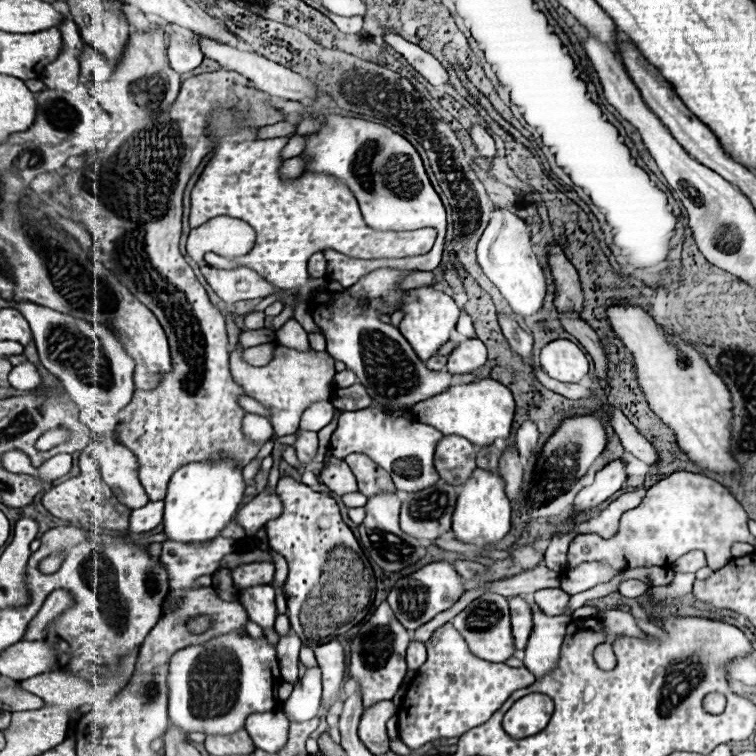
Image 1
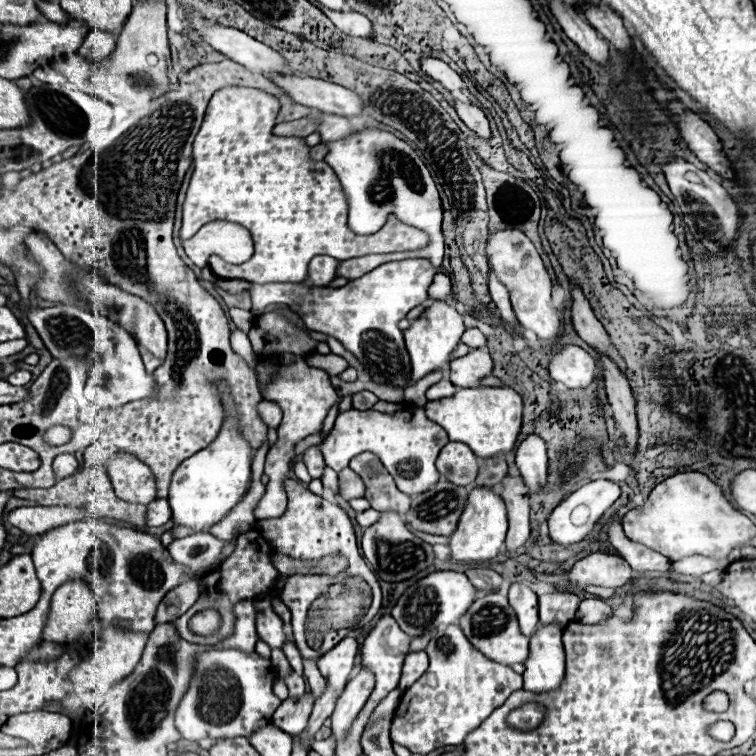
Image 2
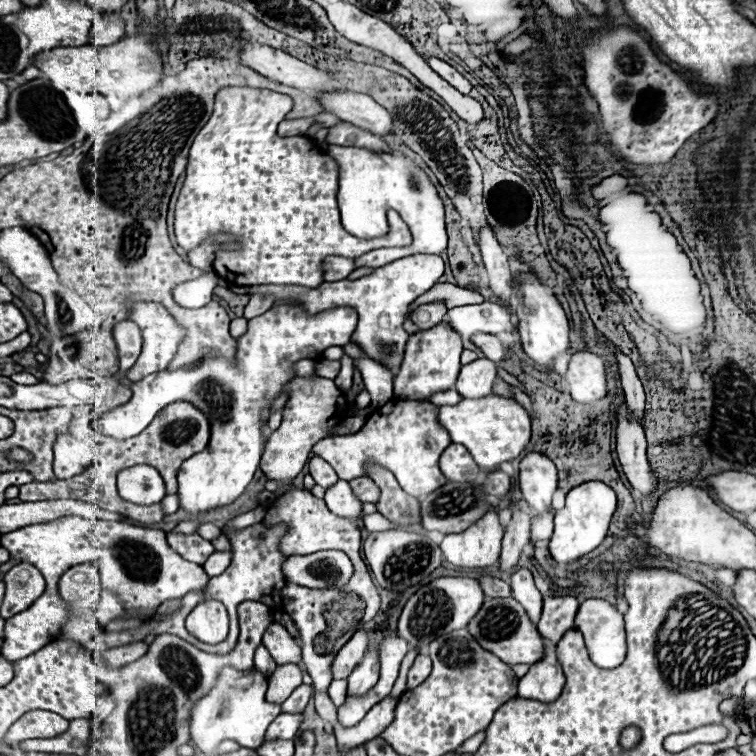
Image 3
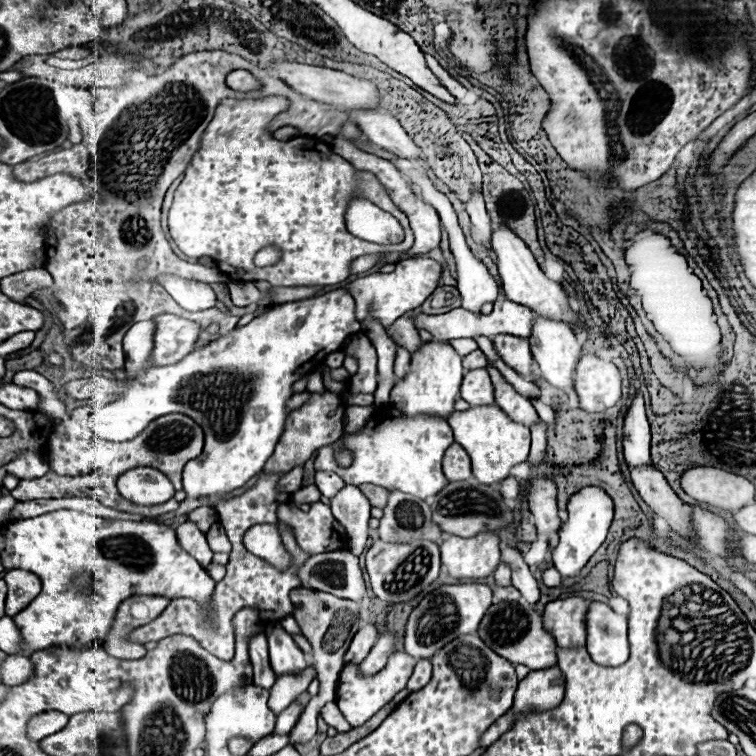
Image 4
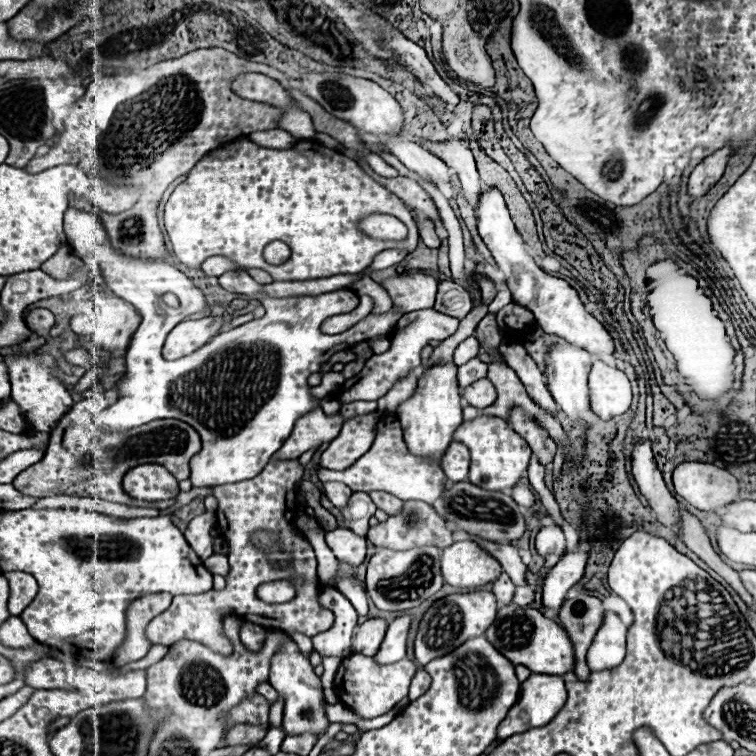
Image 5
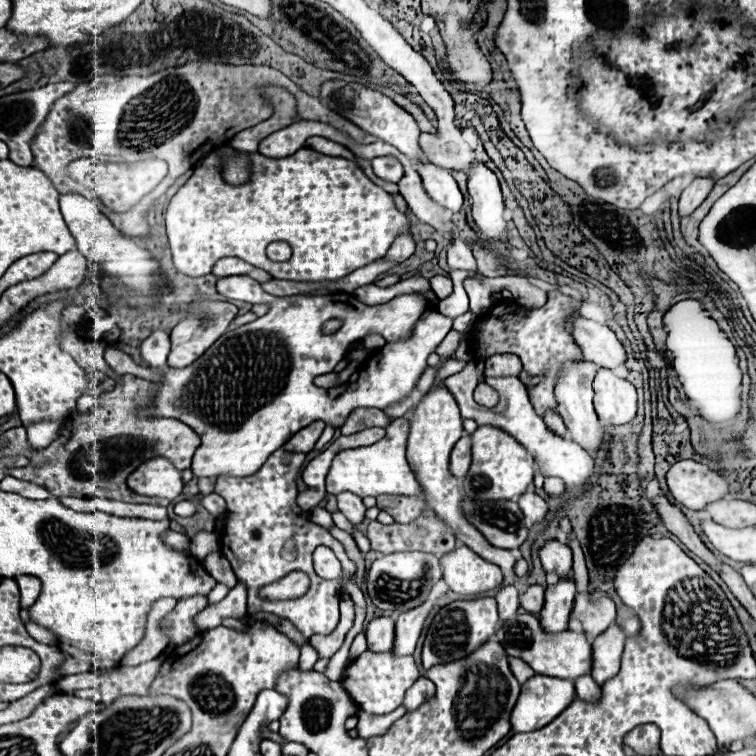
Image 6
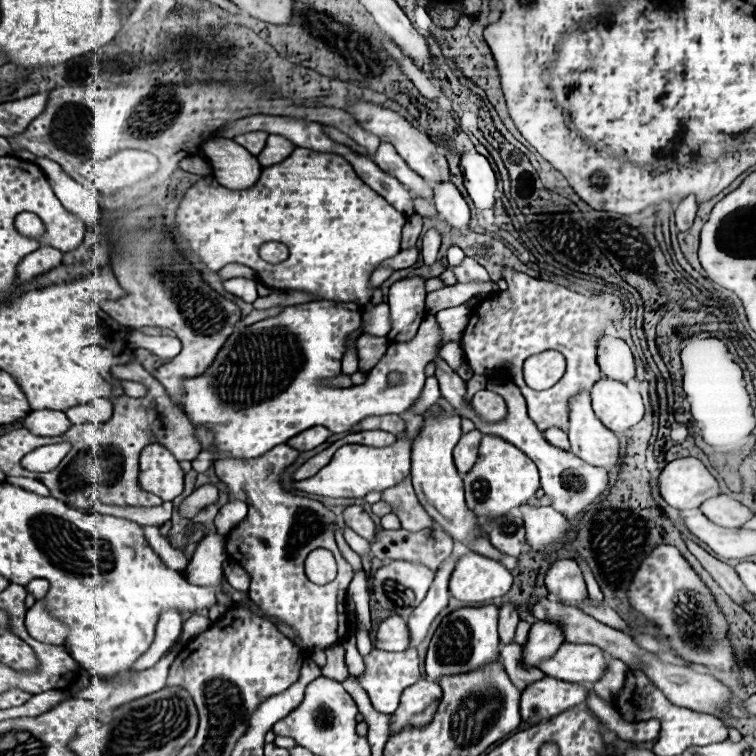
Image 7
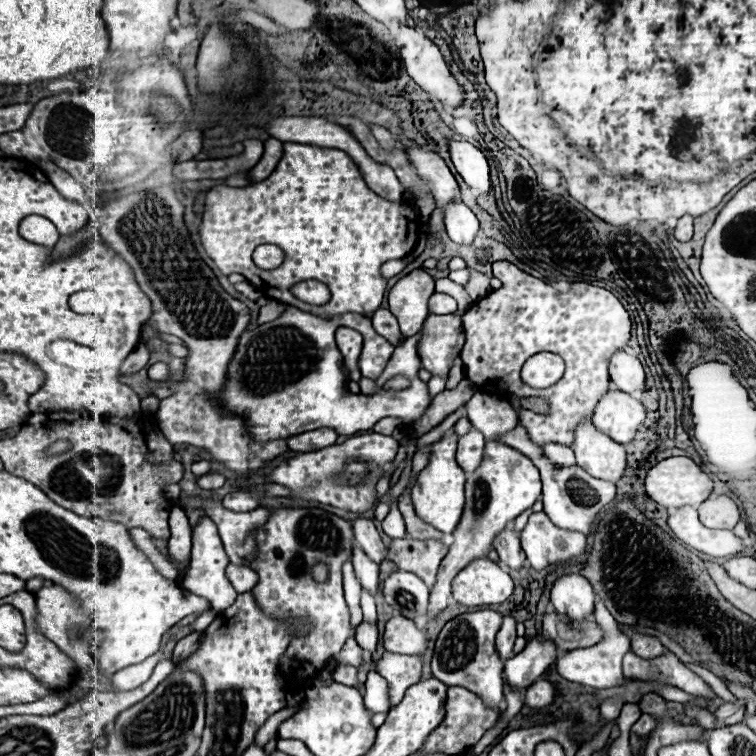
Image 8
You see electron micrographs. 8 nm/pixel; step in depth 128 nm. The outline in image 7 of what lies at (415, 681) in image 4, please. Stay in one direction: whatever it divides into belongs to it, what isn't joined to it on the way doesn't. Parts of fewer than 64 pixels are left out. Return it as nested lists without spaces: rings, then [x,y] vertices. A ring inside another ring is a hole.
[[[420,680],[416,686],[410,686],[402,692],[402,700],[398,710],[390,716],[390,736],[398,734],[406,726],[426,726],[432,722],[438,704],[442,698],[442,688],[438,682]]]

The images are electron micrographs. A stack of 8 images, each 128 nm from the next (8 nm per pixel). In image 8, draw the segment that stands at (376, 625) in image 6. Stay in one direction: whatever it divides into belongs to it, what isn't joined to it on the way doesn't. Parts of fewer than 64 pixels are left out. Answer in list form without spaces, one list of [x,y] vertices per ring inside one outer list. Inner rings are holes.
[[[396,614],[386,622],[384,648],[388,652],[394,652],[394,654],[408,654],[408,656],[418,654],[418,656],[422,656],[428,648],[428,636],[424,630],[420,630],[414,624],[414,620]]]

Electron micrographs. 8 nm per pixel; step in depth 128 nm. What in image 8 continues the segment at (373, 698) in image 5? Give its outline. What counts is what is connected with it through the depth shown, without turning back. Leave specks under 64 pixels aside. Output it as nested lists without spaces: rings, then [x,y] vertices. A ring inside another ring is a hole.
[[[384,652],[384,656],[376,662],[376,672],[388,680],[390,702],[392,702],[392,706],[396,706],[404,698],[406,690],[412,684],[420,682],[422,662],[418,662],[416,656]]]

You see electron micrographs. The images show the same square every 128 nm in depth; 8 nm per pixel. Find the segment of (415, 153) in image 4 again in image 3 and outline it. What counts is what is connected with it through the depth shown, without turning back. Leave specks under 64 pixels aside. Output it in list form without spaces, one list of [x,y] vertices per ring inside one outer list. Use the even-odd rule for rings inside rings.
[[[342,90],[332,94],[316,94],[316,98],[320,98],[324,108],[336,114],[342,122],[348,122],[382,138],[394,134],[394,122],[388,110],[366,94]]]

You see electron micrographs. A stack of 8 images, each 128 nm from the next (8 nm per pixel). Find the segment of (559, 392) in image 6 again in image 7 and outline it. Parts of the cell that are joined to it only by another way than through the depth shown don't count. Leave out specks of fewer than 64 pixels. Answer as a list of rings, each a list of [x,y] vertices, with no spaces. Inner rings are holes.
[[[580,394],[570,406],[570,444],[572,452],[584,462],[612,470],[620,460],[618,438],[594,416],[590,406],[590,394]]]

